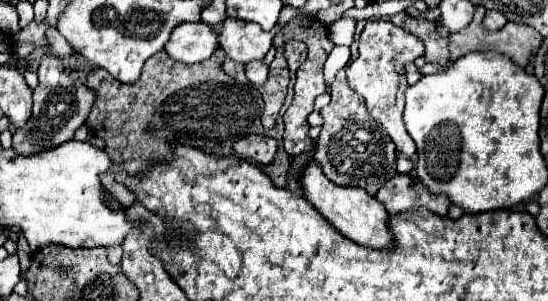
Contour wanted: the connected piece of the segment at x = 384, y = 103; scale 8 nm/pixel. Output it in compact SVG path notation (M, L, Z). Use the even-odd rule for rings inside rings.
M368 21L360 35L360 57L348 67L350 87L364 97L368 113L382 123L390 139L396 143L396 149L406 157L416 153L416 143L410 139L402 119L404 91L408 87L404 65L412 63L418 55L424 55L424 43L416 35L392 25L390 21Z

